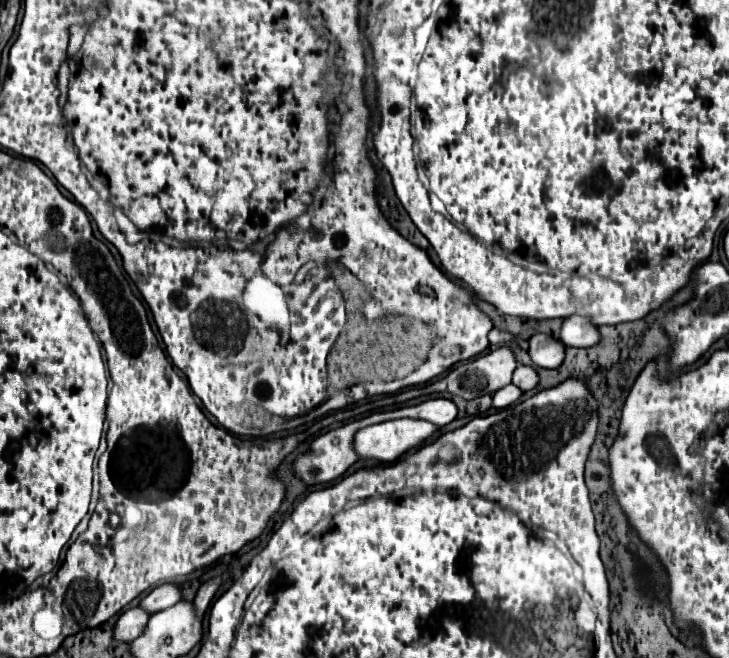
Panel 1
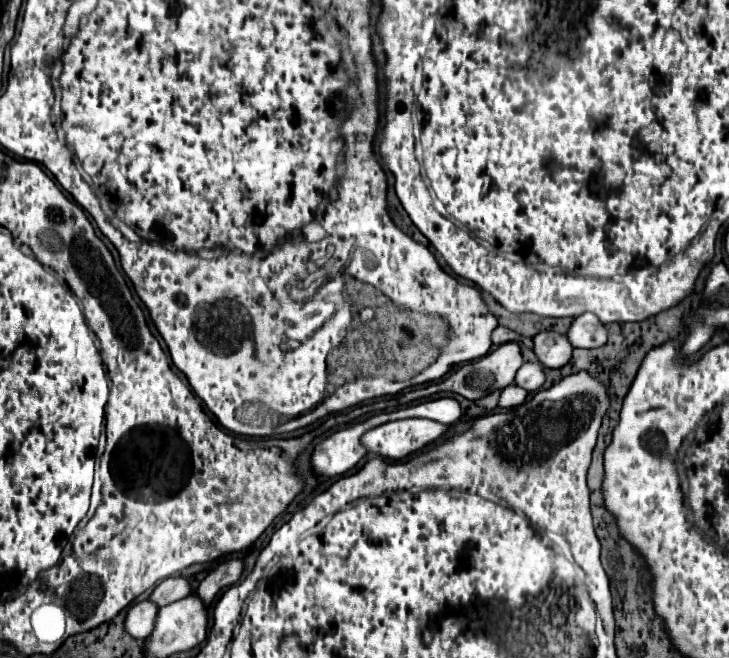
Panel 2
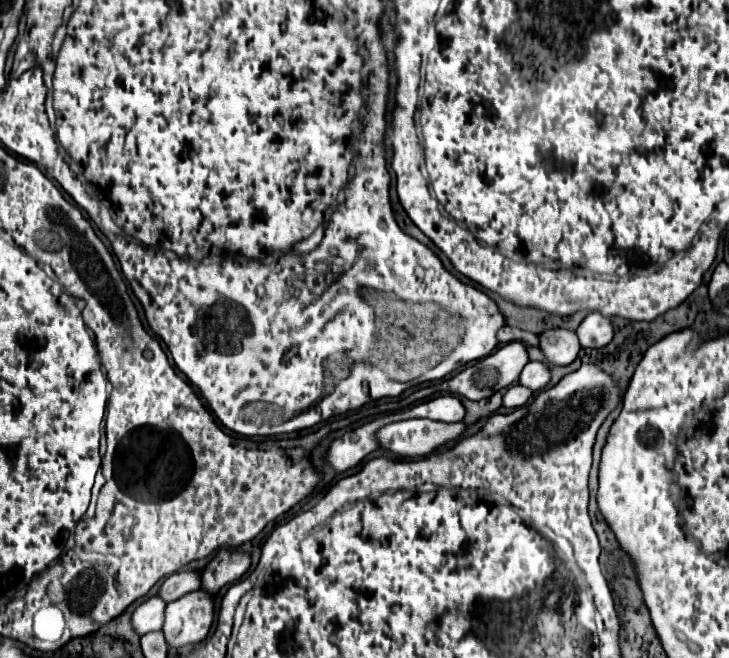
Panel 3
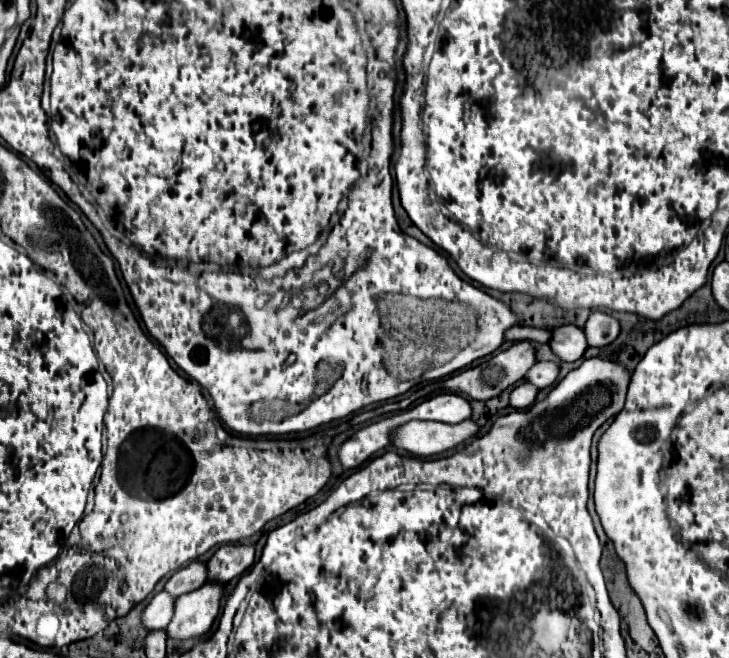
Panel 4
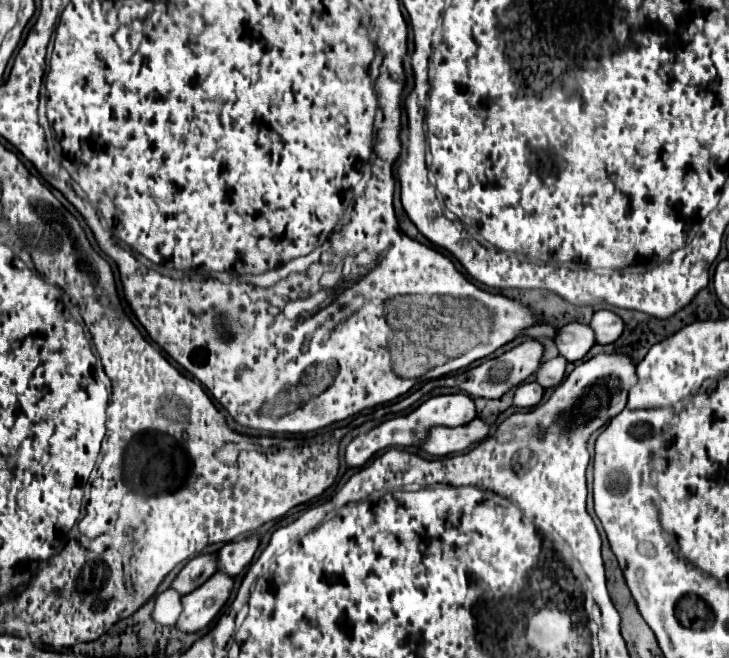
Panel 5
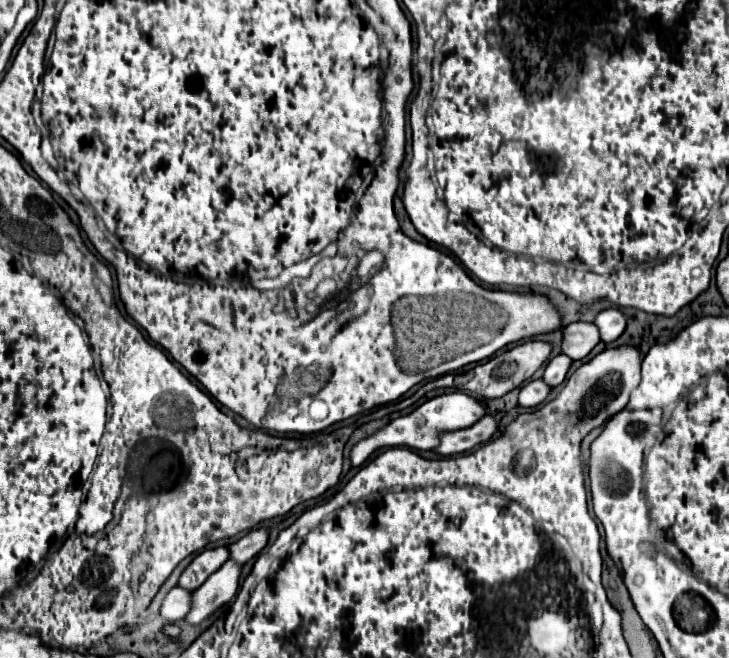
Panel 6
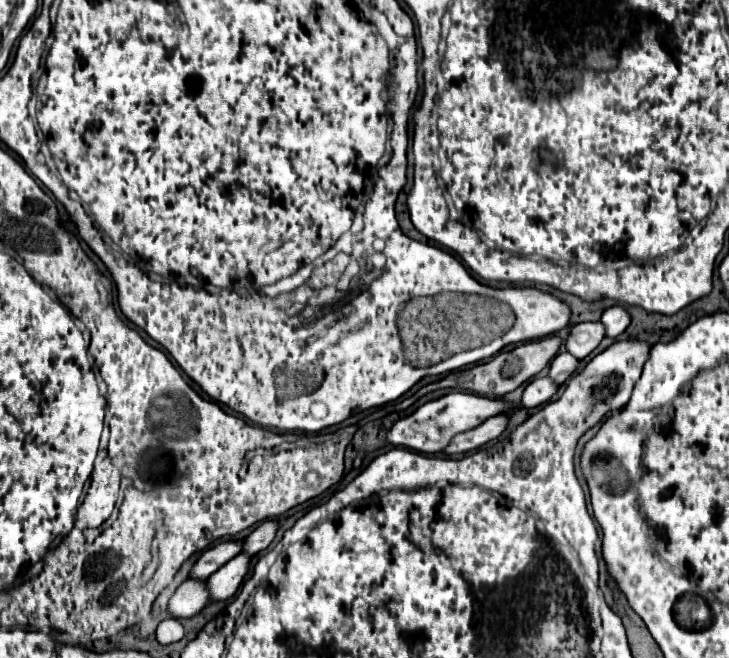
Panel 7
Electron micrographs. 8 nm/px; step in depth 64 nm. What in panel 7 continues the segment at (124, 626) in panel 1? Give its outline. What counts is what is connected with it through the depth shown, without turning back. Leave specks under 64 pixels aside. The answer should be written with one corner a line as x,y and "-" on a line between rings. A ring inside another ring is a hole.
188,578
170,598
170,612
174,618
190,618
196,616
210,602
206,580

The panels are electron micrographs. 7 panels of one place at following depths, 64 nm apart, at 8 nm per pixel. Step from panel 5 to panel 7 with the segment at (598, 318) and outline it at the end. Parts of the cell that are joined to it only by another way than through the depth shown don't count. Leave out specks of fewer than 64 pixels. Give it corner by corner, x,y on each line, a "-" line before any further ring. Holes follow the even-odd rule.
616,304
616,306
608,308
608,310
602,314
600,320
602,320
602,324
606,326
606,336
616,338
616,336
620,336
620,334
628,328
628,324
630,324
630,314
628,314
628,310
626,310
624,306

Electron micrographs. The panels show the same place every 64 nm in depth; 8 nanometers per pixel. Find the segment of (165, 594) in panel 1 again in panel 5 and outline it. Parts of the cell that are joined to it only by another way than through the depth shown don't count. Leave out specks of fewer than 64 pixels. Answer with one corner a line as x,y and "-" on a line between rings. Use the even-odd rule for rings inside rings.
200,554
180,570
172,586
182,594
190,594
216,572
216,566
218,566
218,554

